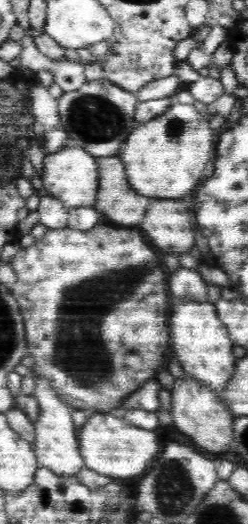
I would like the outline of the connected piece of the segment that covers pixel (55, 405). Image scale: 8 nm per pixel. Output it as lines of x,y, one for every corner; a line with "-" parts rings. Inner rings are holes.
36,378
33,397
39,404
39,415
33,422
35,426
35,440
32,444
37,463
40,467
49,468
57,475
74,477
77,472
85,466
84,459
79,453
79,444
76,439
76,428
72,421
72,412
74,410
69,404
66,404
56,394
48,381

